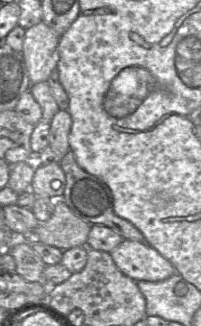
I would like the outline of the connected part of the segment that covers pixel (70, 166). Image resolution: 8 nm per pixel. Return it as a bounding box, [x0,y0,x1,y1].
[59,151,144,241]

